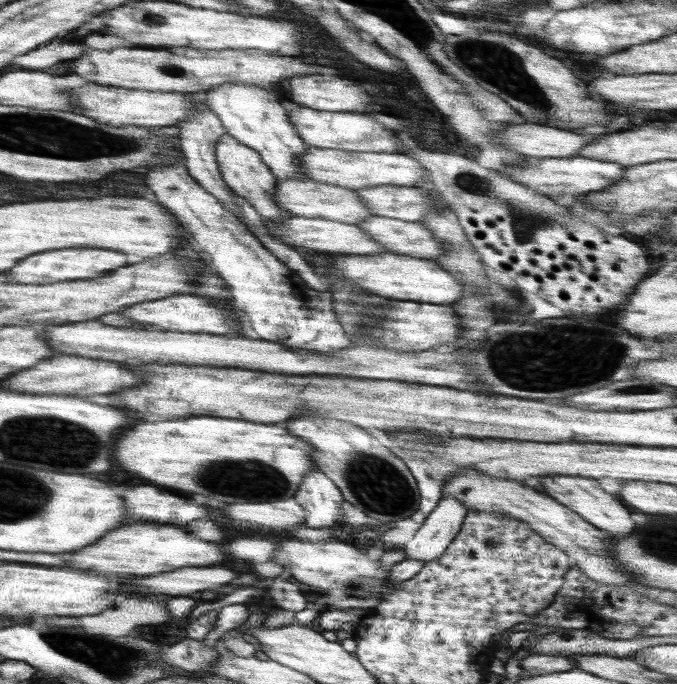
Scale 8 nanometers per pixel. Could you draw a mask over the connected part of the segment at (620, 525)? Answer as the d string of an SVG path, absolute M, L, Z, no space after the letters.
M556 474L556 476L538 476L536 478L548 496L552 497L559 504L566 506L570 511L582 516L589 524L604 530L611 536L628 536L630 532L636 530L636 524L632 522L632 514L626 506L616 502L610 494L600 488L600 484L590 477L570 476L568 474Z

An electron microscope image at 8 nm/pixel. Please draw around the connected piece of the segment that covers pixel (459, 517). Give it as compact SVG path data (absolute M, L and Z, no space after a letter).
M443 496L420 530L406 543L407 559L429 562L439 558L461 530L468 514L469 510L460 500Z

